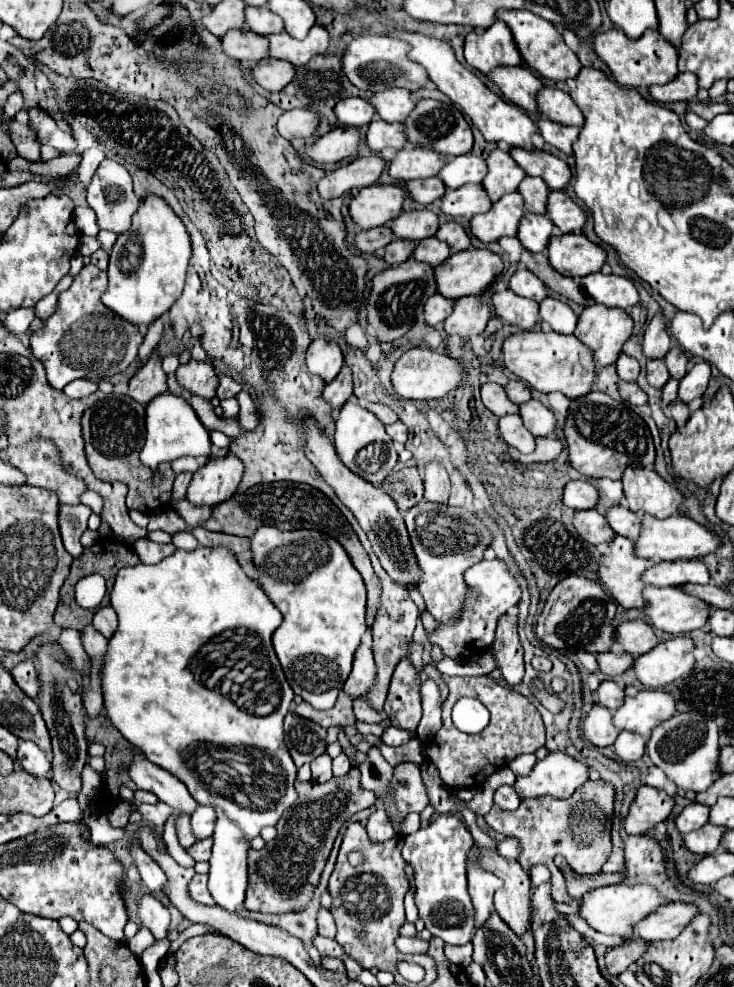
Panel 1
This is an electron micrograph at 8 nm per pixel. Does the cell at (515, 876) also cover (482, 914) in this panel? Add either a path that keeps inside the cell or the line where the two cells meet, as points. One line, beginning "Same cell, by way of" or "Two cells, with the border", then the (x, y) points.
Two cells, with the border (474, 848), (477, 852), (476, 864), (481, 869), (496, 875), (501, 882), (500, 888), (494, 894), (495, 912)

